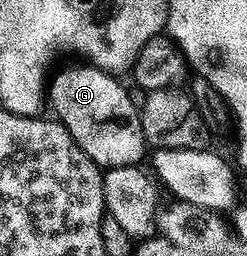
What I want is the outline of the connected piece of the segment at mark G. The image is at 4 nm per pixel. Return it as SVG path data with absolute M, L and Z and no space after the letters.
M94 65L87 67L67 67L64 71L59 71L49 79L49 107L52 107L54 118L69 129L73 141L88 155L100 169L108 167L133 167L140 162L143 155L145 140L139 111L133 107L130 101L130 90L123 88L118 83L116 76L109 71L103 71Z

